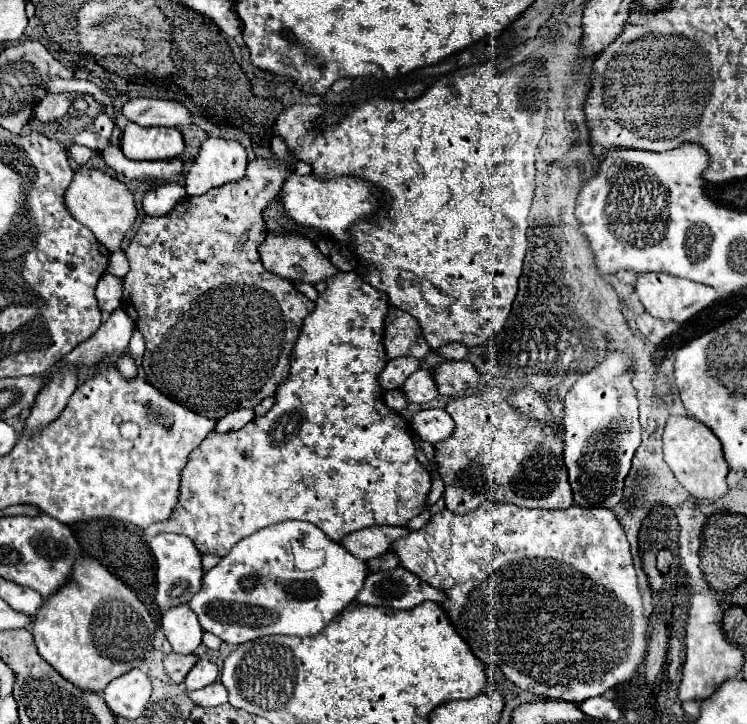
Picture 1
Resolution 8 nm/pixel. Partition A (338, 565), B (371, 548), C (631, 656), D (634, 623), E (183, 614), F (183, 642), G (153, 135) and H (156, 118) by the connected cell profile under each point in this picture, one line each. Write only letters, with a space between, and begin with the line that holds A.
A
B
C D
E F
G
H

